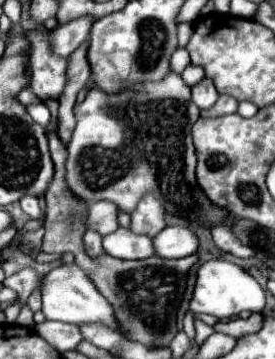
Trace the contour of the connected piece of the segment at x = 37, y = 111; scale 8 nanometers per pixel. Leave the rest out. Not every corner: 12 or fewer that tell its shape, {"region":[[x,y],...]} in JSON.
{"region":[[43,103],[29,105],[27,111],[39,125],[47,127],[51,115]]}

